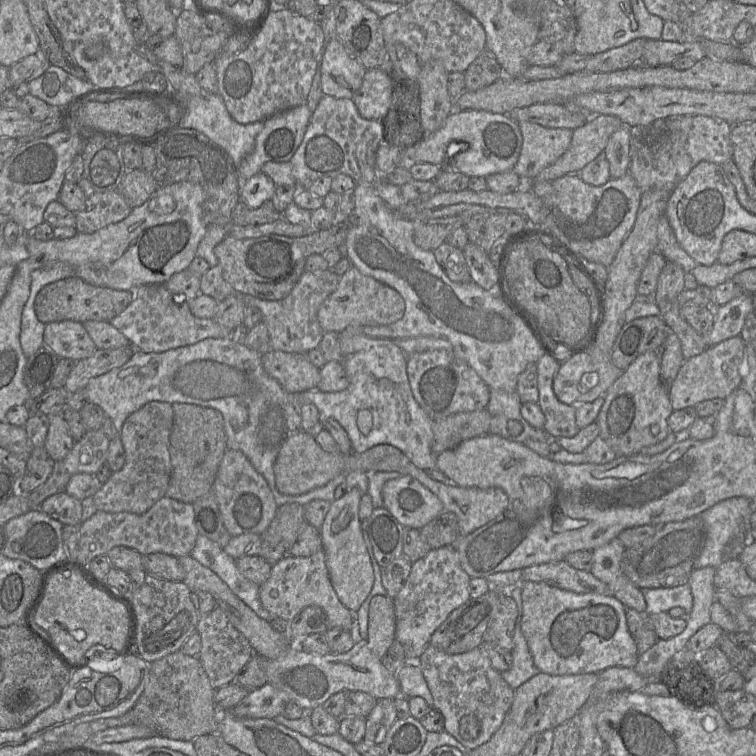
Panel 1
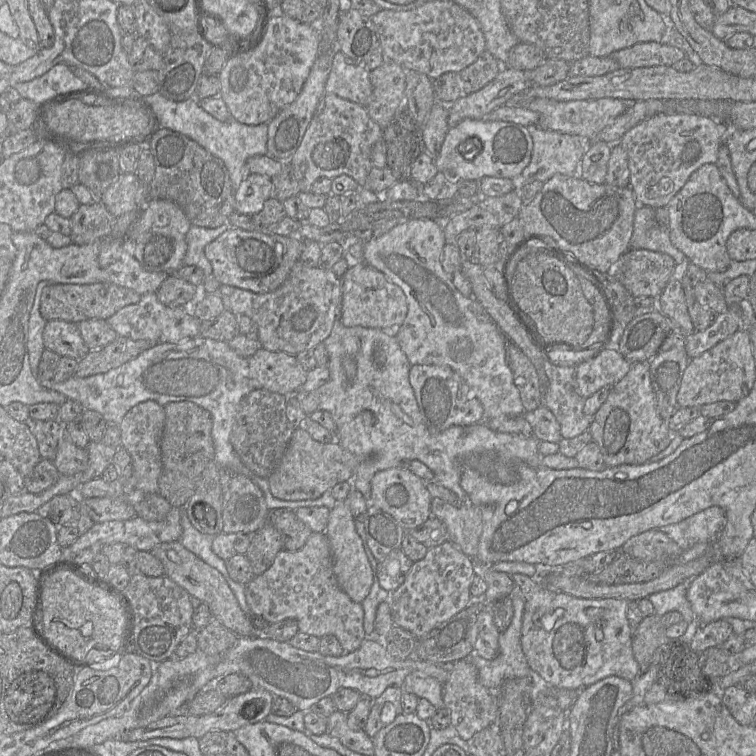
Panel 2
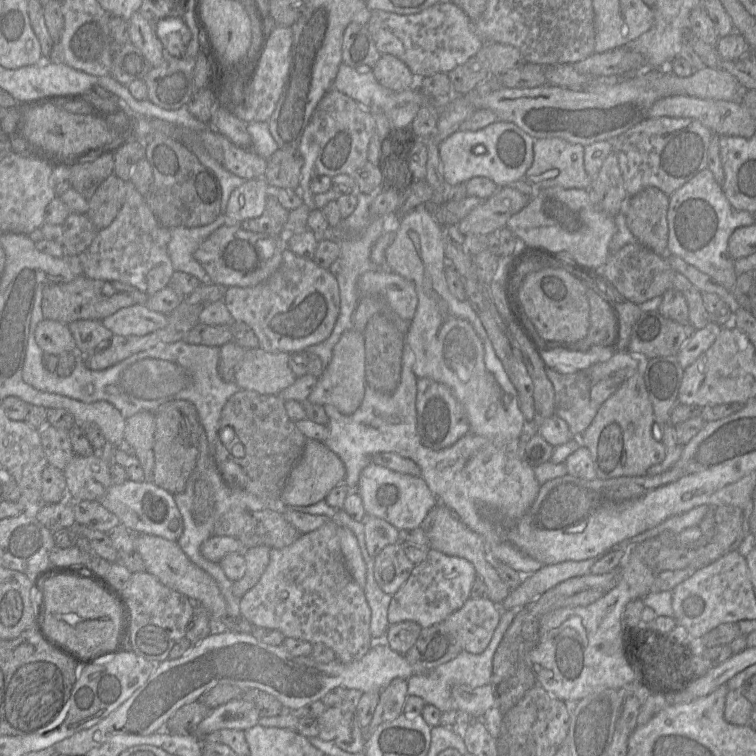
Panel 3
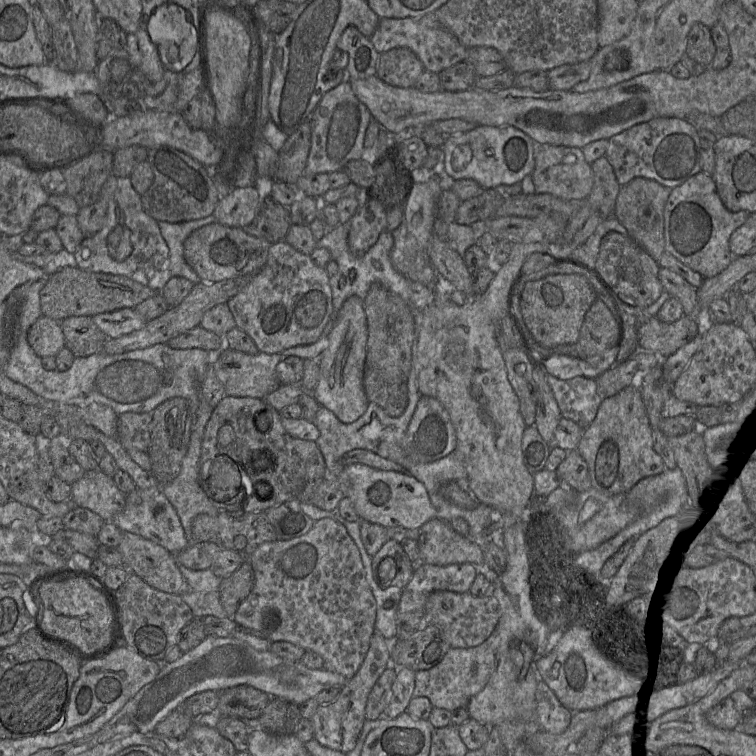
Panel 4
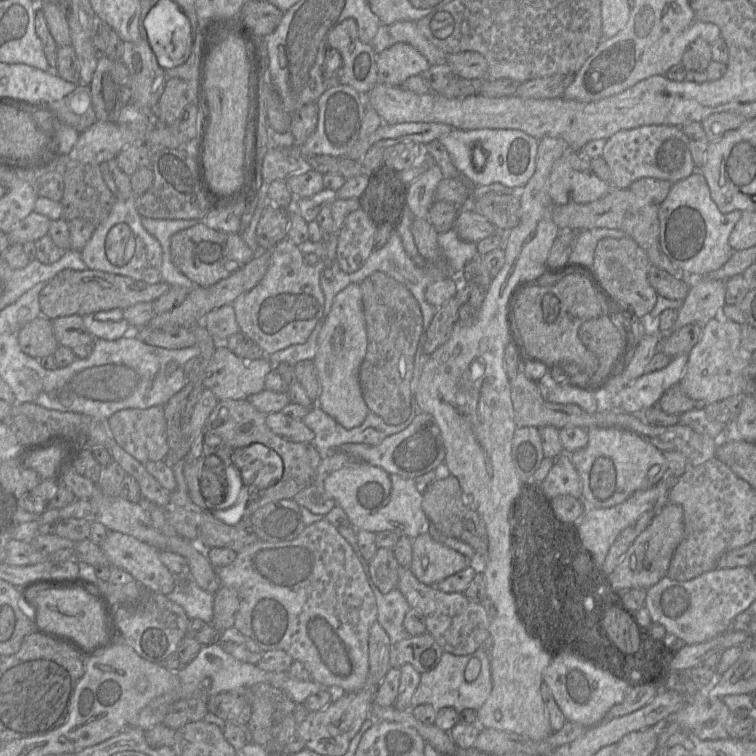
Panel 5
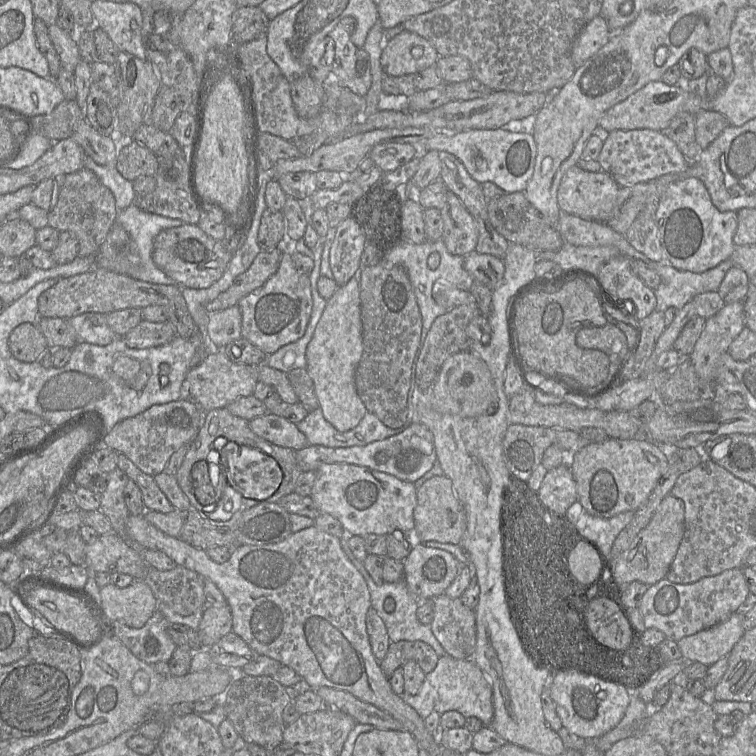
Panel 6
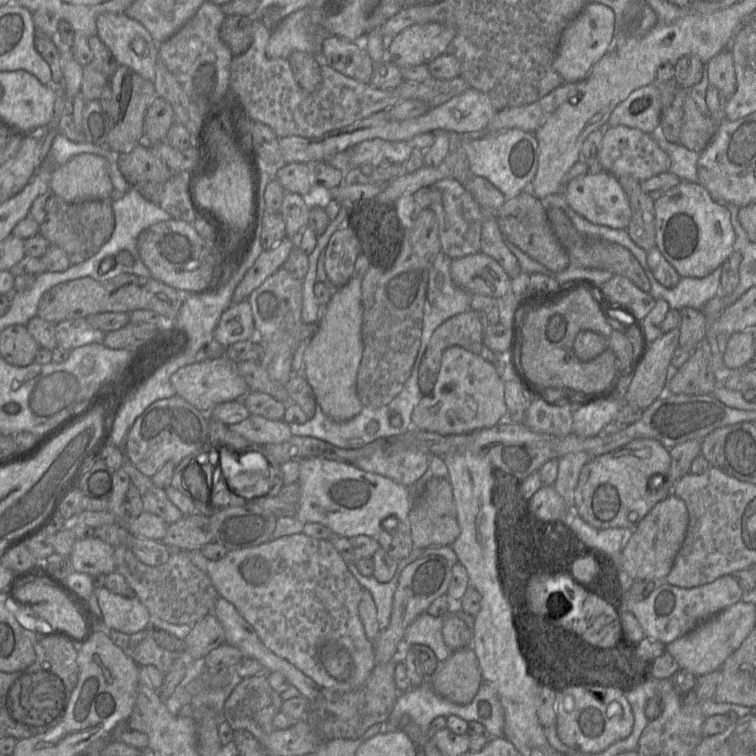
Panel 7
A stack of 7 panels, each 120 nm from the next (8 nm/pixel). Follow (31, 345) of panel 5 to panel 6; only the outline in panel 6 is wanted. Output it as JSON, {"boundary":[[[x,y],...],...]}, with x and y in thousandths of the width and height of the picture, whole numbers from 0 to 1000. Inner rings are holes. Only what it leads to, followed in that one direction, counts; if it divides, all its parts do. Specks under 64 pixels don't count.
{"boundary":[[[29,427],[15,439],[11,458],[16,470],[25,478],[41,480],[62,462],[62,451],[48,427]]]}

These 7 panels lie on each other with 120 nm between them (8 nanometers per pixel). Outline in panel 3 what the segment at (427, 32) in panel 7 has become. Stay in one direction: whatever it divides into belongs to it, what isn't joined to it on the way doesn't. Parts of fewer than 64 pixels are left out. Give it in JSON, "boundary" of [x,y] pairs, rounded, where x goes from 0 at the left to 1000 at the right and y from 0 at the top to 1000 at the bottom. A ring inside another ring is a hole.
{"boundary":[[[507,71],[492,95],[497,106],[516,119],[552,116],[553,104],[533,81],[520,73]]]}

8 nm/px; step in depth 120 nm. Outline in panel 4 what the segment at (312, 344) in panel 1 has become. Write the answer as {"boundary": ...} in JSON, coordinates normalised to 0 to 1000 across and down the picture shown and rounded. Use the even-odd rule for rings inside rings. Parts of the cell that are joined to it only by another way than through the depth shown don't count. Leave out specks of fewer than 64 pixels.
{"boundary":[[[373,319],[358,321],[351,351],[300,403],[312,431],[325,439],[344,466],[362,468],[417,454],[439,419],[437,366],[409,337]]]}

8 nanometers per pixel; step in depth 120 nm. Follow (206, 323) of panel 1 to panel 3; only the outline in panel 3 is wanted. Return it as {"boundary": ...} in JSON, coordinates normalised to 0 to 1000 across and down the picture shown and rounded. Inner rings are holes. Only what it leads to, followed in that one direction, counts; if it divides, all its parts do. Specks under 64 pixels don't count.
{"boundary":[[[192,402],[160,407],[134,423],[151,443],[192,443],[220,431],[222,417],[197,409]]]}

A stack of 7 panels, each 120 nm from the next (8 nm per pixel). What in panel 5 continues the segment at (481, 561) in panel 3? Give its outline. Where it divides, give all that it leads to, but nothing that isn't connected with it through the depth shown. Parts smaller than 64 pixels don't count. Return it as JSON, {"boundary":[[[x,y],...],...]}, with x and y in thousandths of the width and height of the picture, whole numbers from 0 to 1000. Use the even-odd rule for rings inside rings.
{"boundary":[[[566,704],[546,713],[542,754],[565,774],[577,774],[620,747],[608,730],[574,714]]]}

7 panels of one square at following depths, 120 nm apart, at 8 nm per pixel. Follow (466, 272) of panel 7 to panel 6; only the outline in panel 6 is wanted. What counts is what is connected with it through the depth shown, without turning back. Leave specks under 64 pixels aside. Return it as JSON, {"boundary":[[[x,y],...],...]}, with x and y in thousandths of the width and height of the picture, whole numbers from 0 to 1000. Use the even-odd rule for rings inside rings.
{"boundary":[[[626,332],[614,339],[614,356],[628,372],[653,382],[667,365],[667,344],[648,336]]]}

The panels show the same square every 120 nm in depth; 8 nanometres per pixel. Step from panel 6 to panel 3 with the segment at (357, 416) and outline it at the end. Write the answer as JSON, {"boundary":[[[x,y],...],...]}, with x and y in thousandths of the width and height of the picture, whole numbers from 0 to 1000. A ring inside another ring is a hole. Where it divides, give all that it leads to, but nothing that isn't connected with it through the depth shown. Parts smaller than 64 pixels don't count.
{"boundary":[[[470,435],[456,438],[440,460],[439,475],[429,487],[426,496],[406,532],[425,537],[439,536],[455,549],[467,548],[479,534],[484,516],[484,462],[481,440]]]}

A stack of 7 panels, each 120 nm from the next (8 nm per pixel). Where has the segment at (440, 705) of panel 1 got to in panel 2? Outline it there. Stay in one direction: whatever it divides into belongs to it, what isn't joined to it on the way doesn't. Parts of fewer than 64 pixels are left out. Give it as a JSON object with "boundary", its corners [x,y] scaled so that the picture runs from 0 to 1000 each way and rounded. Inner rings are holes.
{"boundary":[[[622,872],[582,878],[591,888],[590,899],[583,903],[589,937],[597,947],[597,958],[606,974],[620,981],[632,968],[648,962],[659,952],[656,915],[640,909],[632,897],[632,888]]]}

